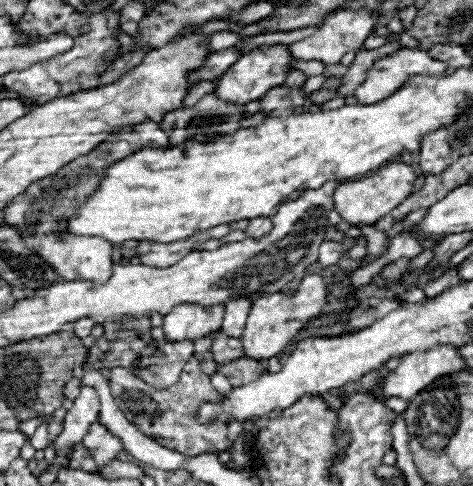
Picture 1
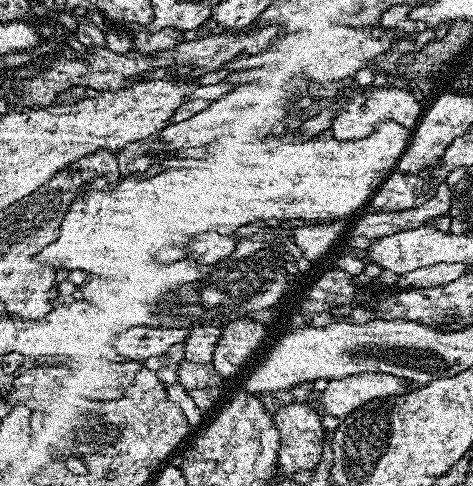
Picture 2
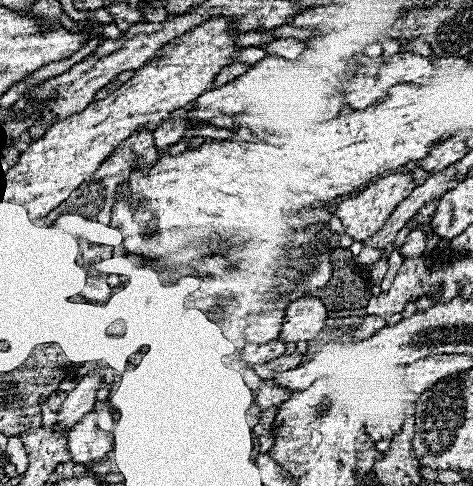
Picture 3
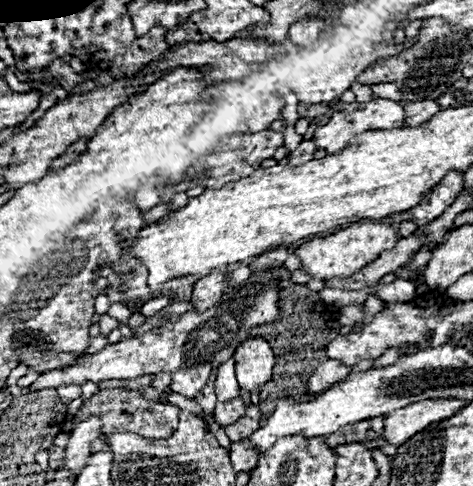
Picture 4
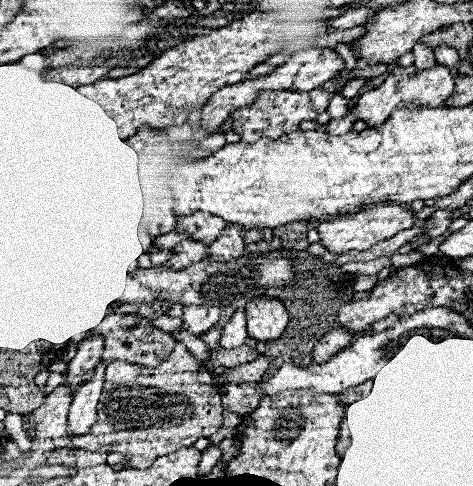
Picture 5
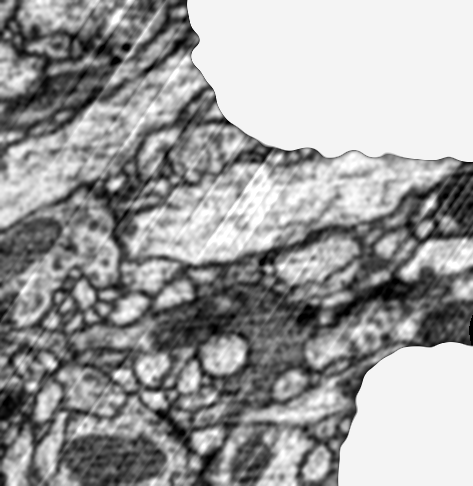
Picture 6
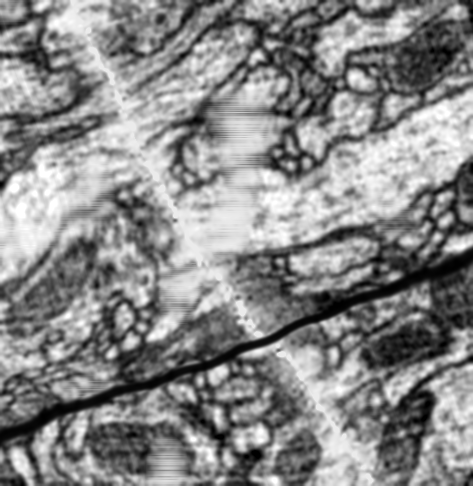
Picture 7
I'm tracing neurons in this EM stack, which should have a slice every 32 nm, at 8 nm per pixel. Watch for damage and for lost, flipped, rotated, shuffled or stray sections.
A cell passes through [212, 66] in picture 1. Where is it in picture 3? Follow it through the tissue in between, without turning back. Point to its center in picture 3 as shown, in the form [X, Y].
[230, 73]

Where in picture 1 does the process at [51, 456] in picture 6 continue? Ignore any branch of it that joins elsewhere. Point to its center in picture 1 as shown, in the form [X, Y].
[102, 446]

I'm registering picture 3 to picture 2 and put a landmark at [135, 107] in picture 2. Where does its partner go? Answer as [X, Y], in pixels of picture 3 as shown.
[175, 74]

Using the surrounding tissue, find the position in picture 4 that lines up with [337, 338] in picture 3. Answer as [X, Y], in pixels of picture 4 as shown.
[291, 388]

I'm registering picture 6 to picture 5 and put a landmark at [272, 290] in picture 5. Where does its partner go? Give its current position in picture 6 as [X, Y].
[230, 326]

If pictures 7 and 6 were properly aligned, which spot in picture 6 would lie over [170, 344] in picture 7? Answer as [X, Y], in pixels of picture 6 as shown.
[130, 332]

